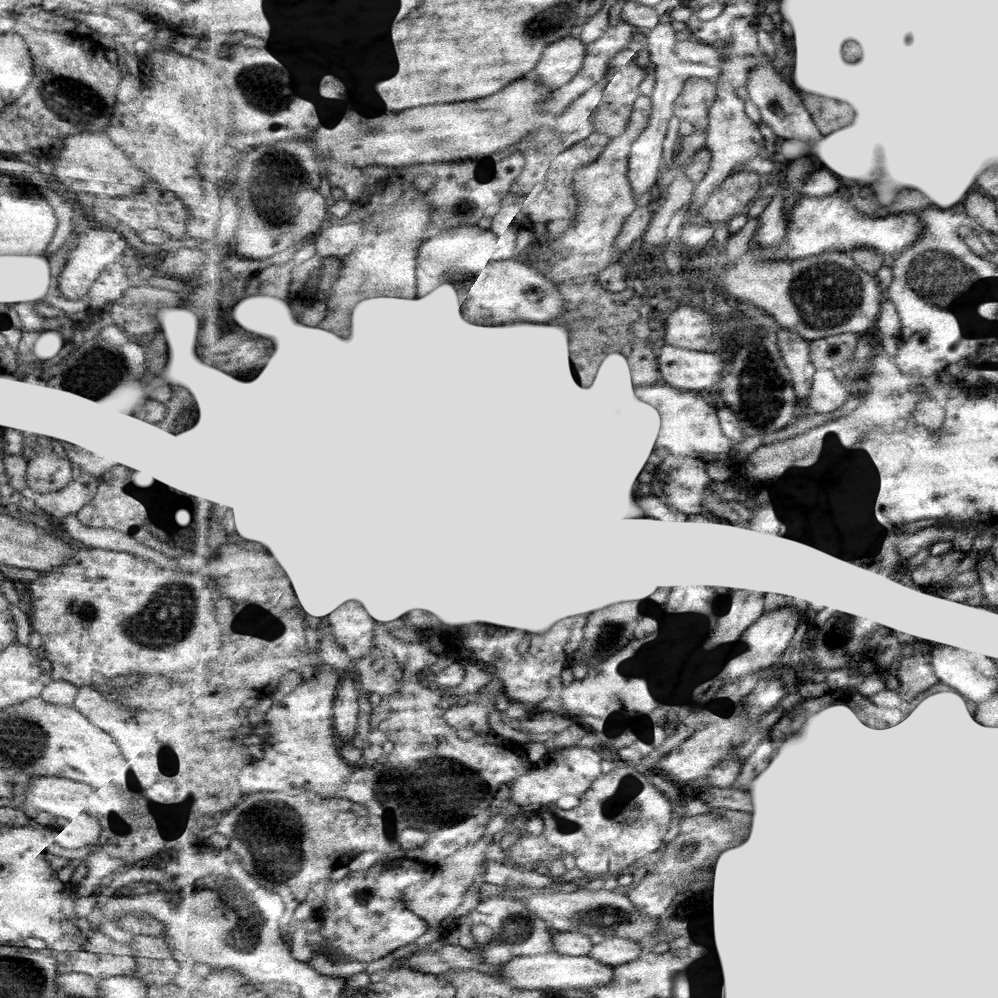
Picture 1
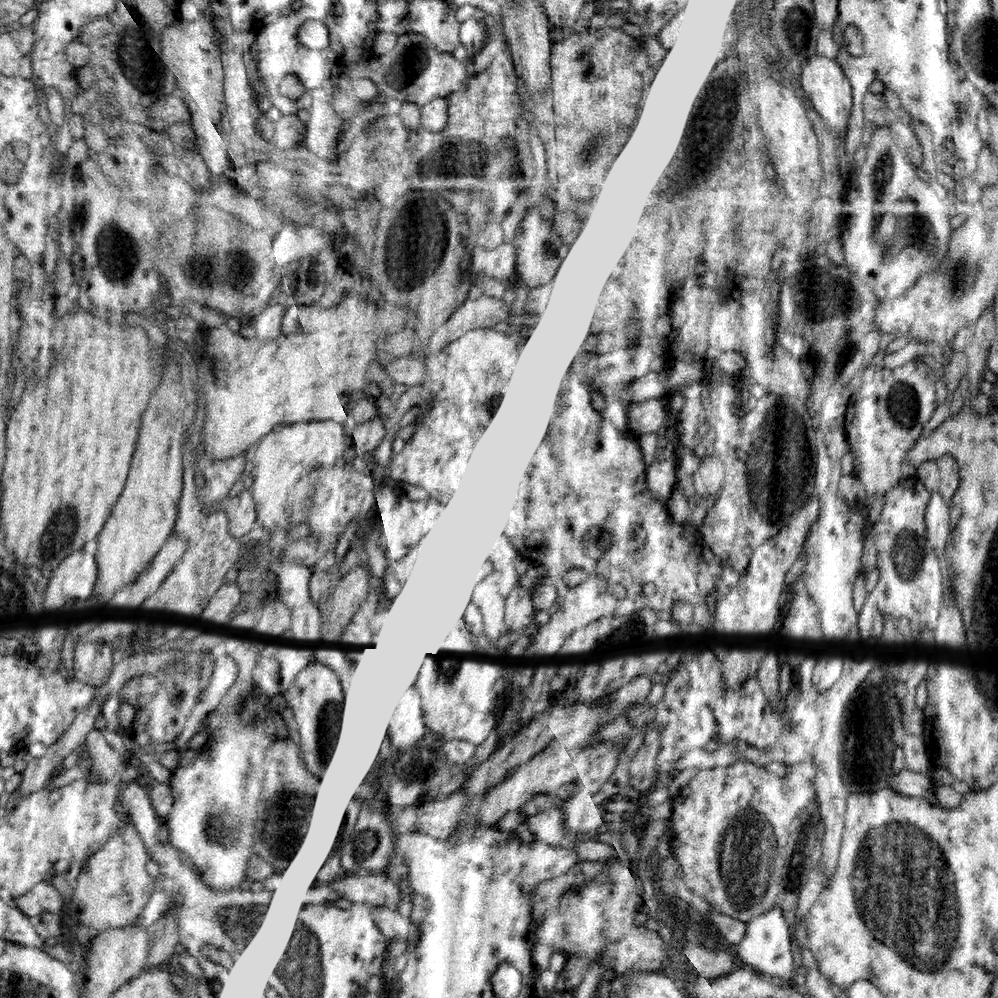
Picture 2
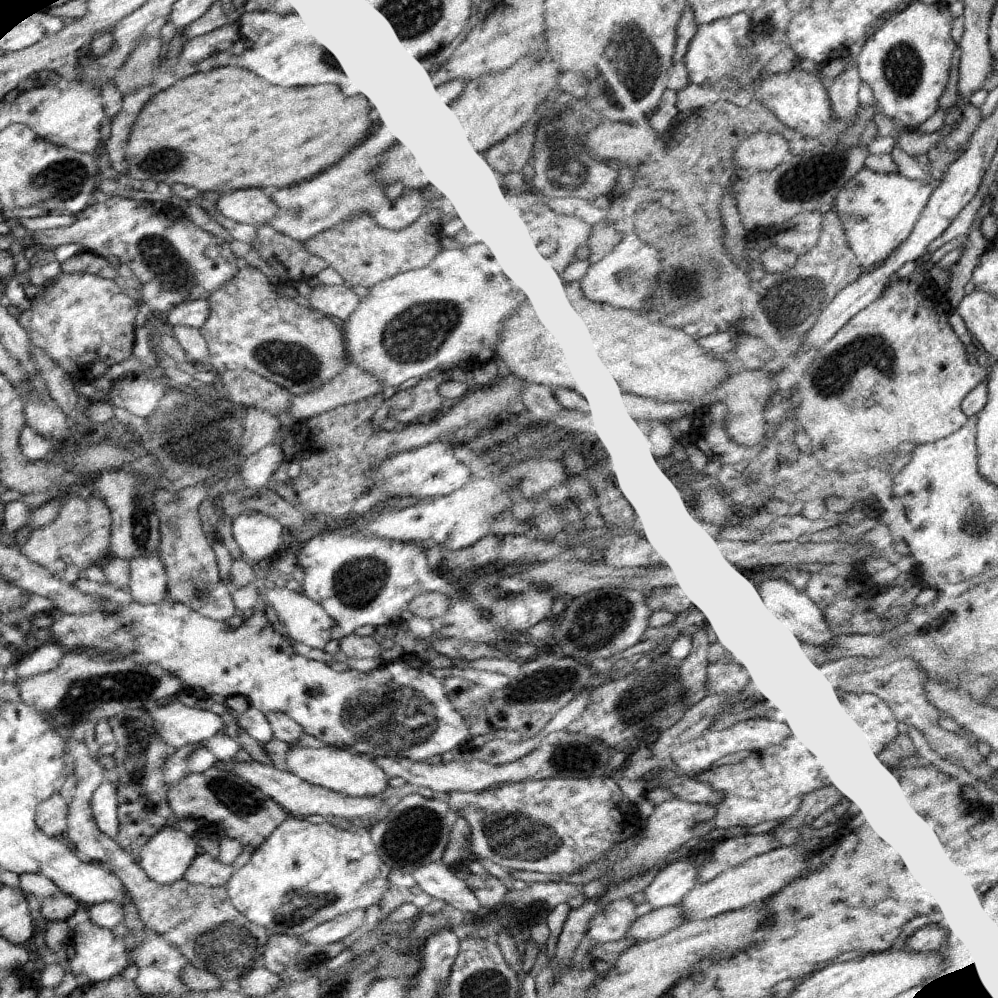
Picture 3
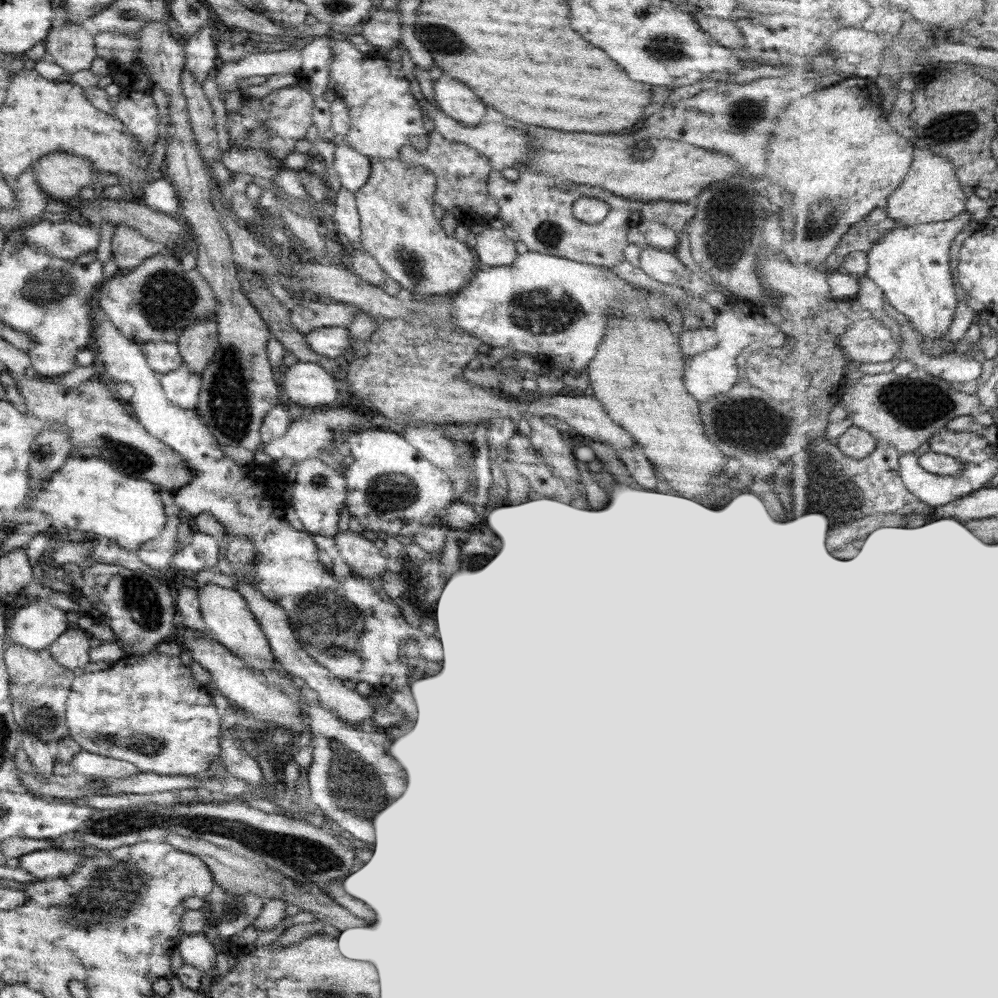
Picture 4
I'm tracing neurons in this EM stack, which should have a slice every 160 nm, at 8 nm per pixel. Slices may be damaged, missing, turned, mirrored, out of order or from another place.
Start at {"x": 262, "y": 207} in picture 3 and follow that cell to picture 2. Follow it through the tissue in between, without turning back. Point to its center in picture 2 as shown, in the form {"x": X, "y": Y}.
{"x": 76, "y": 578}

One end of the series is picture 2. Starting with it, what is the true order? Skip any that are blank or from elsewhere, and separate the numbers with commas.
2, 1, 4, 3

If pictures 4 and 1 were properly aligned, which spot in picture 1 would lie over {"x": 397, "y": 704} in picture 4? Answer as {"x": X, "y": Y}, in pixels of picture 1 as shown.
{"x": 586, "y": 741}

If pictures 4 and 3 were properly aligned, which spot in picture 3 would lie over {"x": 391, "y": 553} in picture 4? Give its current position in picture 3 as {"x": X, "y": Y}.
{"x": 394, "y": 632}

